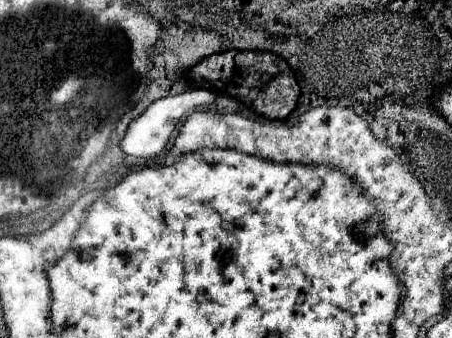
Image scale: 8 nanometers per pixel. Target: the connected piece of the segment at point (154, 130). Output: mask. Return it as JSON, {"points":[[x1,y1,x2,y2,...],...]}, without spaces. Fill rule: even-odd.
{"points":[[191,89,191,91,179,93,179,95,173,95,173,97,157,99,157,101,153,101,139,117,135,117,135,119,129,123,127,133,125,133,125,137,121,139,119,147,123,149,125,155,133,155,133,157,145,157,145,159,147,159,147,157,159,155,159,153,165,149,165,145,167,145,167,141,169,141,173,129,177,127,177,123,179,123,181,119,185,119,185,117,187,117,191,111,195,111,197,107,211,107,213,101,215,101,215,95,213,95,211,91,207,91,207,89]]}

